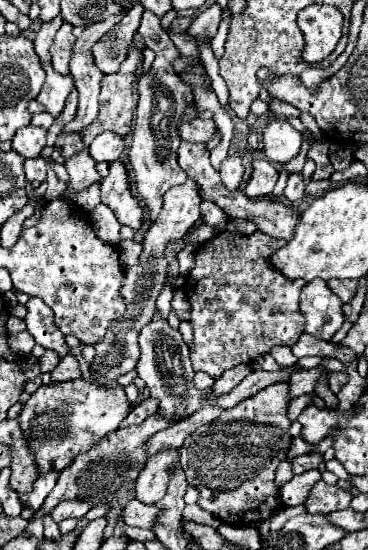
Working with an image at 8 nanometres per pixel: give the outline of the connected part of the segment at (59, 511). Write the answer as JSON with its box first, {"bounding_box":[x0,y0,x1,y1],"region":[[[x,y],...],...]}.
{"bounding_box":[51,500,91,522],"region":[[[67,500],[67,502],[61,502],[59,506],[55,506],[51,516],[53,516],[55,522],[61,522],[63,518],[69,518],[69,516],[83,518],[89,510],[91,510],[91,502],[89,500]]]}

